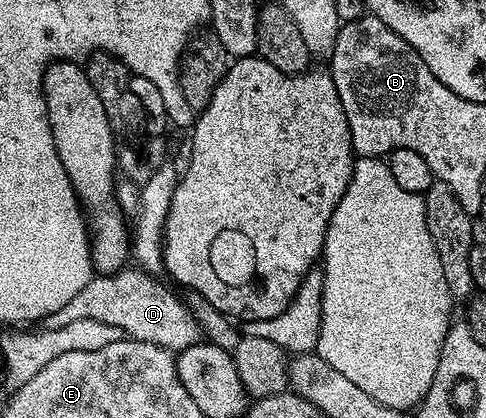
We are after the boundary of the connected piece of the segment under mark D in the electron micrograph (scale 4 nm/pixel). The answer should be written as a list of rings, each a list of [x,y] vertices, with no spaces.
[[[127,266],[115,273],[104,273],[94,275],[92,279],[83,286],[79,293],[75,294],[62,307],[62,309],[55,310],[54,313],[49,314],[42,322],[42,328],[47,330],[59,330],[69,323],[77,321],[97,321],[103,322],[105,325],[115,326],[126,337],[130,339],[149,342],[151,345],[157,345],[160,348],[165,348],[170,352],[176,354],[183,349],[189,349],[191,345],[200,343],[203,338],[201,327],[198,320],[195,319],[194,314],[188,308],[188,305],[181,301],[157,279],[151,277],[148,271],[132,266]]]

